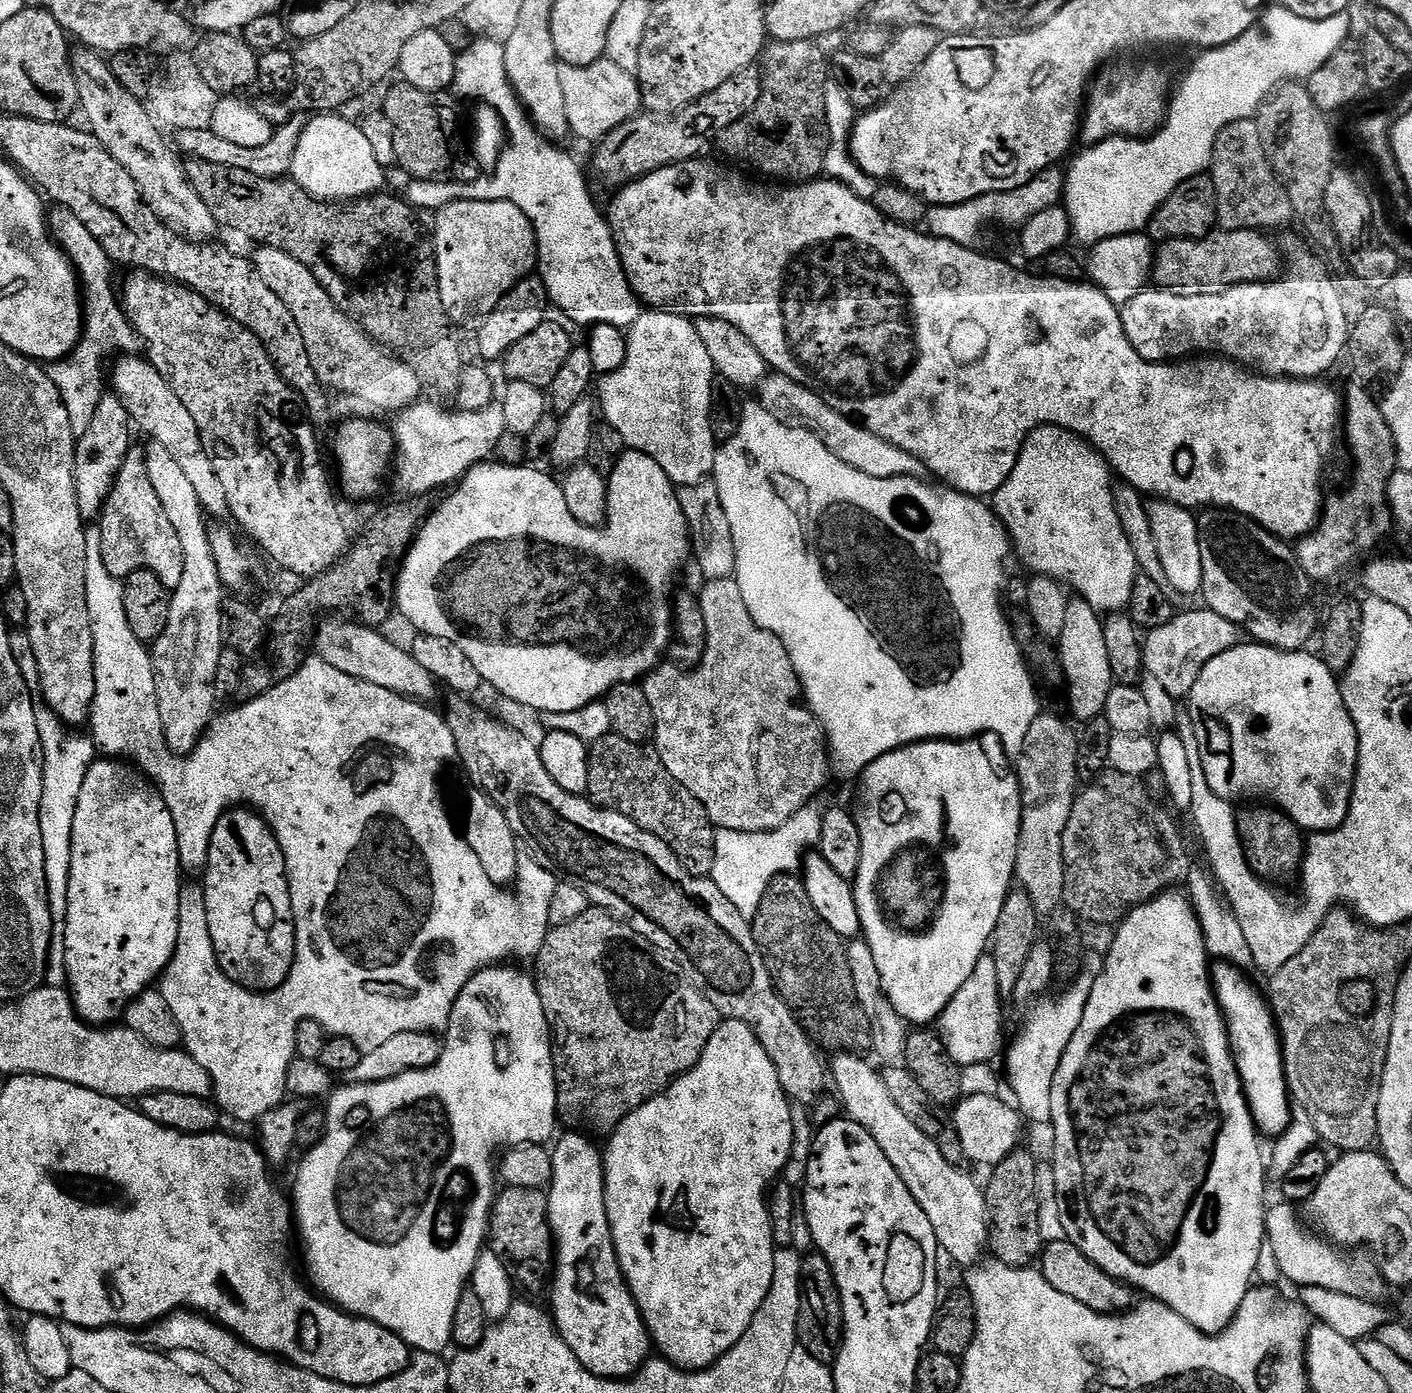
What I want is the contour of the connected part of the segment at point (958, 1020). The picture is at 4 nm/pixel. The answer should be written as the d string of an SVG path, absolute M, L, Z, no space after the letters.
M986 954L978 962L978 966L974 966L970 978L962 982L962 990L958 990L954 998L950 998L946 1010L940 1015L939 1036L944 1041L950 1058L960 1068L995 1061L995 1056L1004 1044L1004 1016L1000 1013L1002 997L998 990L998 978L994 973L994 958L991 954Z

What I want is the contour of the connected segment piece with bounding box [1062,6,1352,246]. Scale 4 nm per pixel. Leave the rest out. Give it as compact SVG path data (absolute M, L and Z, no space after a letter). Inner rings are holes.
M1272 6L1267 9L1259 17L1258 23L1253 28L1246 30L1246 34L1242 34L1234 42L1223 44L1220 48L1210 48L1199 53L1200 56L1192 64L1192 69L1184 76L1184 81L1175 89L1174 95L1171 97L1170 103L1167 105L1167 115L1164 117L1163 124L1159 129L1147 138L1133 138L1131 136L1112 136L1109 140L1102 140L1098 144L1085 147L1080 157L1066 168L1064 177L1064 192L1062 199L1062 207L1068 212L1070 218L1070 226L1072 227L1071 239L1077 240L1080 244L1091 246L1102 242L1104 239L1114 238L1116 235L1130 235L1131 232L1143 233L1147 229L1148 223L1152 221L1152 215L1156 213L1156 207L1162 202L1166 202L1166 198L1170 198L1170 194L1182 182L1186 182L1190 178L1207 173L1212 162L1212 151L1216 145L1218 134L1226 126L1230 126L1239 120L1250 120L1260 111L1260 105L1285 82L1304 82L1307 81L1310 74L1314 74L1314 70L1318 70L1318 66L1322 66L1322 62L1326 62L1335 52L1341 51L1345 47L1344 39L1348 36L1348 31L1352 28L1352 20L1348 17L1347 11L1339 12L1337 16L1329 16L1327 18L1309 18L1307 16L1299 16L1289 8Z

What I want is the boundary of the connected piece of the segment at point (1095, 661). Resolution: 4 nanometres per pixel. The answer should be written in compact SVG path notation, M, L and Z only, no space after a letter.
M1069 599L1066 623L1058 641L1060 661L1064 667L1064 684L1068 688L1068 704L1081 722L1103 717L1106 698L1114 686L1110 658L1106 651L1106 634L1101 613L1095 612L1085 600Z

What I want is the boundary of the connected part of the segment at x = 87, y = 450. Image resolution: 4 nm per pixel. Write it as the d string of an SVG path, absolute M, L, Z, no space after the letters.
M105 394L98 402L98 410L94 410L94 419L90 421L86 434L76 441L76 497L80 516L85 522L99 521L118 470L122 470L122 462L133 443L131 431L128 411L126 406L122 406L119 396Z

